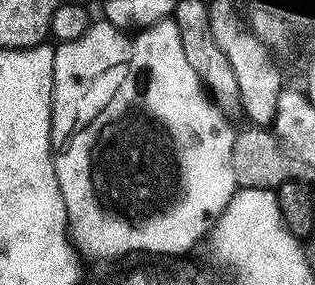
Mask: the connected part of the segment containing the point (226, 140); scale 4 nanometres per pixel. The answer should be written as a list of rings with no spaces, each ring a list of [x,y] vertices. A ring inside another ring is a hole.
[[[95,20],[85,33],[77,36],[77,40],[59,42],[54,47],[51,59],[51,149],[55,156],[57,184],[67,213],[67,229],[80,255],[119,258],[122,254],[139,254],[142,250],[147,254],[183,254],[208,237],[212,221],[218,218],[237,189],[231,167],[236,131],[231,130],[226,116],[217,107],[207,86],[185,60],[181,33],[174,20],[158,22],[134,36],[119,30],[112,22]]]

